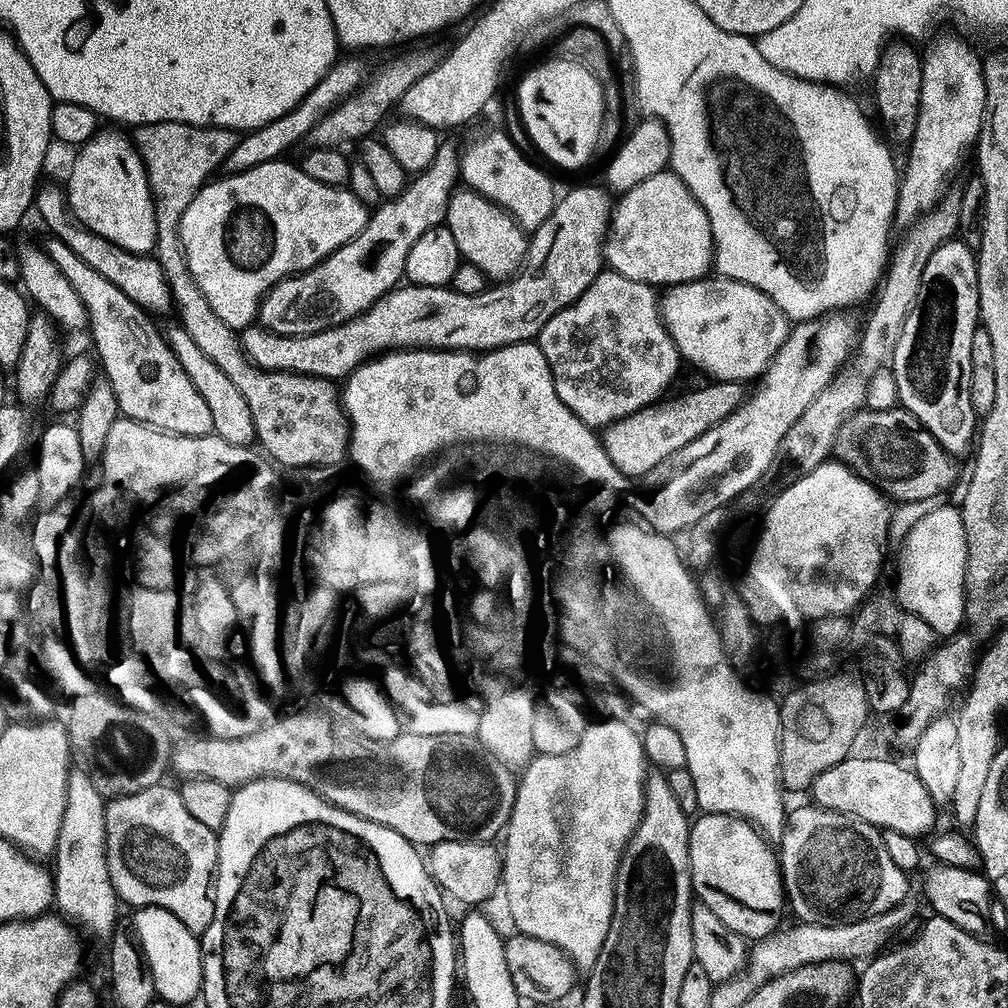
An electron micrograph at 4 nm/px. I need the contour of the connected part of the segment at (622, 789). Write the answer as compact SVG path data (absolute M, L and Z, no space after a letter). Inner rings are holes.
M600 718L596 721L589 723L588 729L582 734L582 742L578 742L578 746L574 746L574 750L566 750L566 754L550 754L549 756L537 755L535 758L528 761L526 767L523 769L522 775L519 777L516 786L516 801L512 807L512 817L508 820L508 826L506 829L506 835L503 837L504 848L502 847L502 896L504 892L504 900L508 903L508 912L512 915L512 920L516 923L515 931L517 933L533 936L538 938L542 942L550 942L558 950L562 950L568 959L572 961L573 965L580 970L590 970L596 965L596 959L598 954L602 950L604 940L613 931L612 928L612 911L618 908L616 903L616 871L620 865L620 855L623 854L624 848L628 844L628 840L634 834L634 830L638 826L640 816L644 812L644 781L646 779L646 771L644 772L644 766L646 768L646 759L644 757L644 741L639 731L635 732L630 725L627 724L627 719L624 718Z

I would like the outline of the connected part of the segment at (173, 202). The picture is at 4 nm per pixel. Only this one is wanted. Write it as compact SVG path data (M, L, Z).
M158 122L157 124L141 124L135 129L134 143L136 152L142 158L144 169L148 175L148 185L152 191L152 206L156 213L156 247L155 251L176 252L181 251L180 246L180 219L190 206L190 202L206 183L206 178L211 177L215 168L223 165L224 159L234 150L238 136L230 128L214 128L202 124L187 124L186 122Z

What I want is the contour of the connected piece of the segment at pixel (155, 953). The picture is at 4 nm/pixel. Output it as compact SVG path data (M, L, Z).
M137 908L135 909L132 924L136 927L134 930L135 939L138 941L138 947L143 955L144 963L148 969L149 976L152 977L152 984L156 988L156 994L170 1006L176 1004L188 1004L192 999L199 997L202 992L202 962L200 961L200 941L197 933L191 932L186 925L178 922L170 910L161 908Z

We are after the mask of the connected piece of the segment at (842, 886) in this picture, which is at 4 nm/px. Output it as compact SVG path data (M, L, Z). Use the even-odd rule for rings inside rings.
M819 806L811 807L787 813L784 837L778 841L780 874L793 914L808 926L824 926L829 922L863 920L903 905L909 877L891 861L884 845L868 844L864 853L856 857L860 852L861 825L848 822L844 828L845 821L839 815L829 814Z

